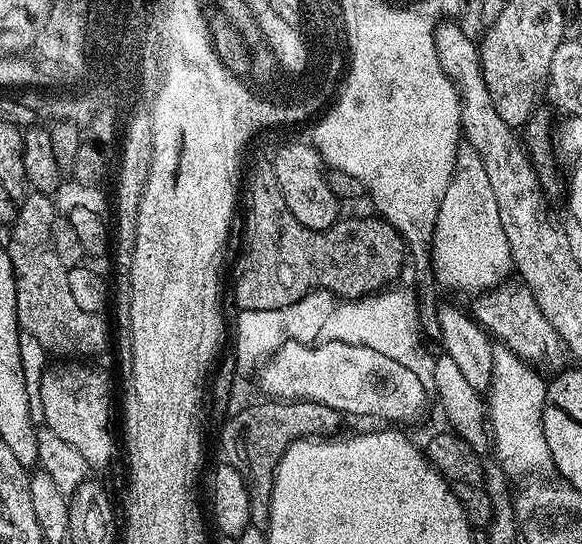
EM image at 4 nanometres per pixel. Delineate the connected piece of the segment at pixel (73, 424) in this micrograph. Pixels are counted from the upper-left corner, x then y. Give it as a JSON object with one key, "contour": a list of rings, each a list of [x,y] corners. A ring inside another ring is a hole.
{"contour":[[[73,359],[64,361],[67,362],[48,364],[47,368],[43,370],[42,379],[39,381],[37,401],[38,404],[39,401],[41,403],[44,424],[46,428],[56,432],[61,439],[64,439],[65,443],[70,443],[77,448],[90,468],[105,467],[110,463],[115,451],[115,443],[109,427],[111,421],[111,377],[105,368],[95,365],[97,363],[85,361],[75,363]]]}

